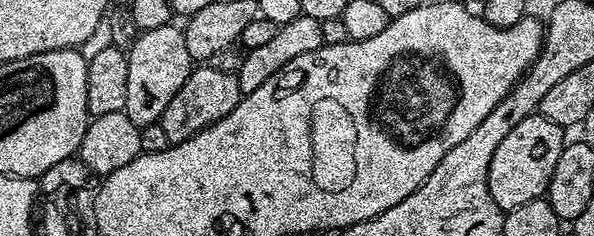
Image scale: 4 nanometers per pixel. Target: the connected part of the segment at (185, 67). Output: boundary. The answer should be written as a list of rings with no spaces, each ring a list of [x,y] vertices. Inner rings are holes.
[[[169,23],[154,27],[154,31],[143,31],[137,36],[131,49],[127,50],[126,67],[126,103],[125,115],[138,126],[157,124],[170,104],[170,99],[178,95],[178,87],[186,83],[191,75],[194,62],[190,51],[186,51],[186,39],[183,28]]]

